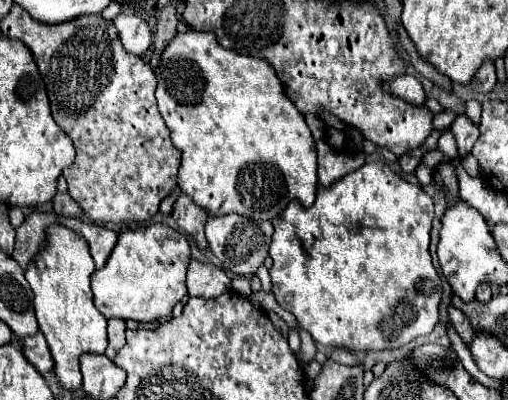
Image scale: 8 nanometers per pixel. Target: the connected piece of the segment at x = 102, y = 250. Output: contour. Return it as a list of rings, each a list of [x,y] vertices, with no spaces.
[[[57,215],[57,219],[60,223],[65,223],[69,229],[77,231],[87,241],[95,267],[101,269],[117,243],[117,233],[105,225],[93,225],[93,223],[83,223],[79,219],[67,219],[65,215]]]

